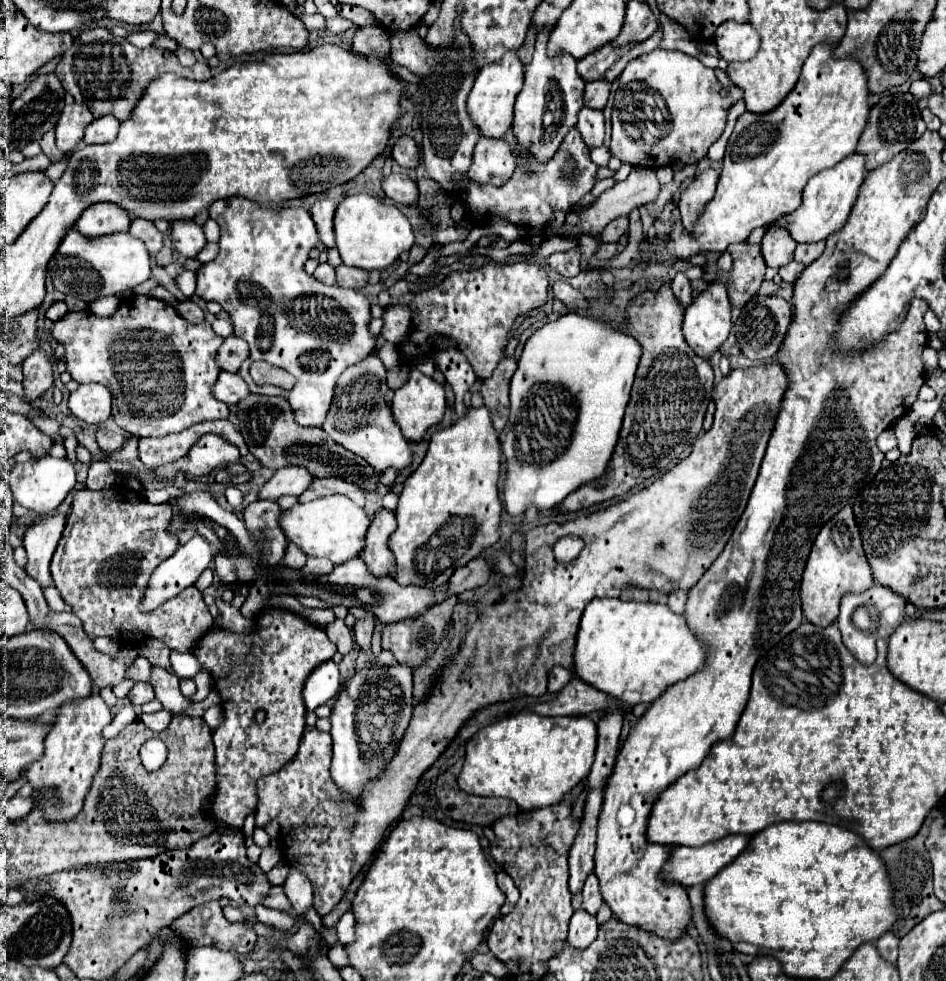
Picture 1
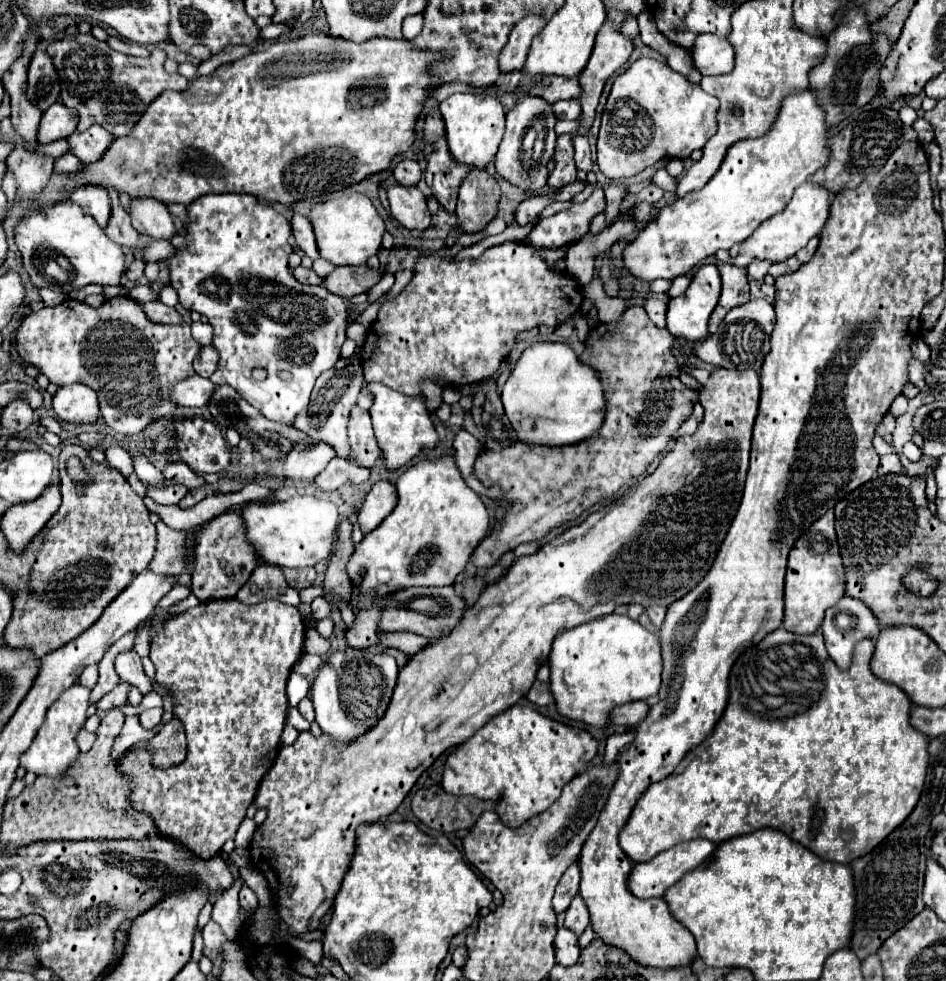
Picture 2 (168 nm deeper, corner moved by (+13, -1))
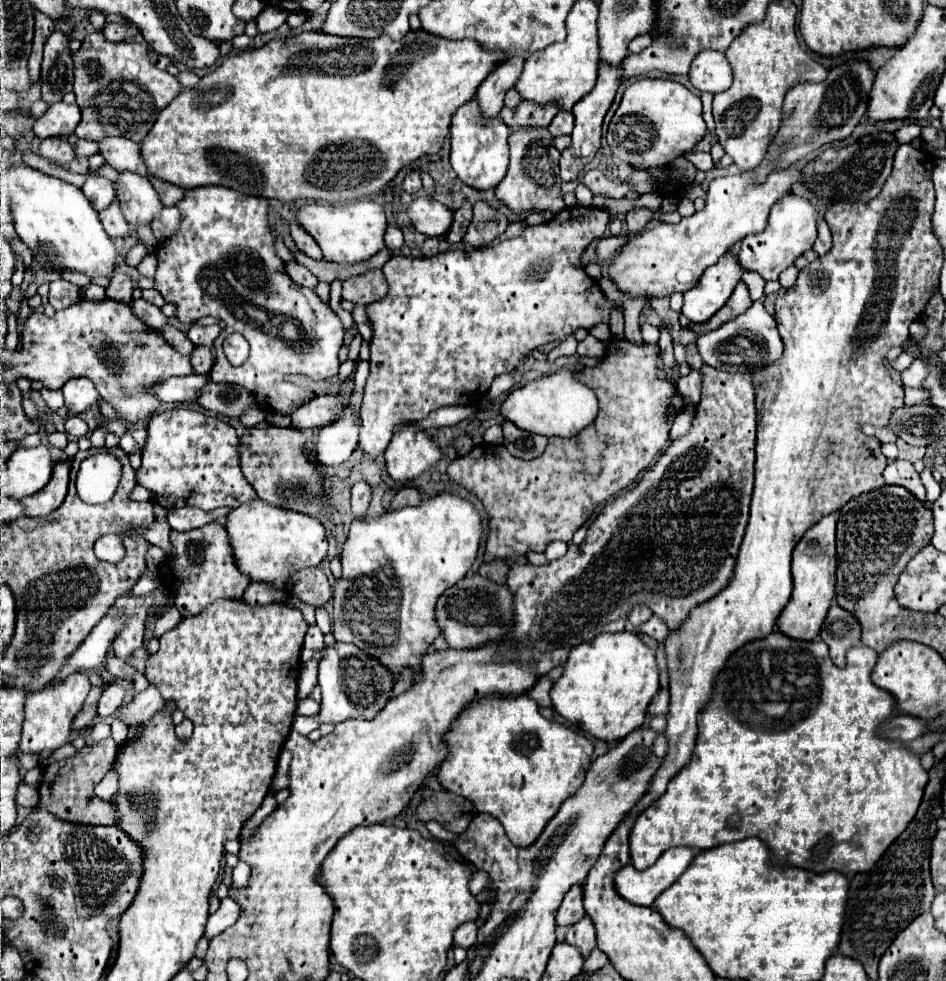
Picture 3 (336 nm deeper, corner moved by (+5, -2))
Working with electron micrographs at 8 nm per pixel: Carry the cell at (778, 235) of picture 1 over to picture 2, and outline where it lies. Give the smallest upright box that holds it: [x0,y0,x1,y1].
[746,262,772,280]

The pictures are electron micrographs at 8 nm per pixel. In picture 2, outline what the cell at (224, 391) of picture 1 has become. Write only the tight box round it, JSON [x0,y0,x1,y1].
[172,374,216,408]

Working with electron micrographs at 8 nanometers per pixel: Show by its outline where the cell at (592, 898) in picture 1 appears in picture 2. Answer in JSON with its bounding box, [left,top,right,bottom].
[564,896,590,936]

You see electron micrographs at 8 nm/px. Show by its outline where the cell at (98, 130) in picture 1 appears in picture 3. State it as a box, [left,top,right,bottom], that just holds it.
[98,139,146,175]

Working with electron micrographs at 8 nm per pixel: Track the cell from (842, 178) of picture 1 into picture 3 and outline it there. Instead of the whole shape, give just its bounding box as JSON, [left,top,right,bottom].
[738,195,820,281]

